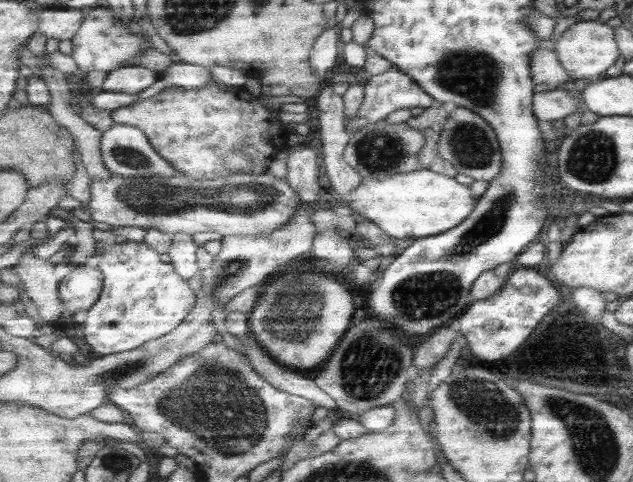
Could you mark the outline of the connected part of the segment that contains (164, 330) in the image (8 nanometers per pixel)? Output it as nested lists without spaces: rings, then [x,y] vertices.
[[[115,240],[106,252],[97,259],[99,270],[105,276],[105,289],[100,300],[89,310],[88,318],[82,325],[86,340],[95,352],[95,356],[108,356],[128,352],[160,339],[177,330],[192,314],[198,304],[198,294],[190,288],[186,280],[177,272],[174,265],[162,260],[162,254],[150,248],[146,242]]]

